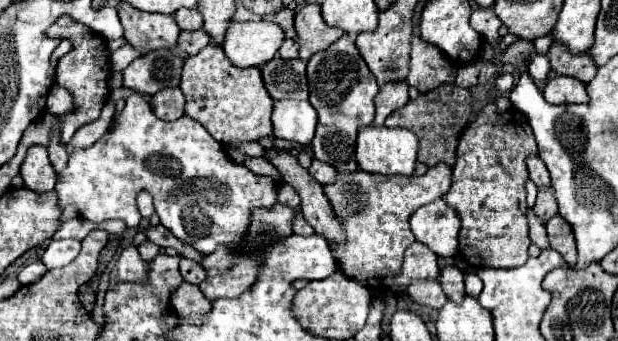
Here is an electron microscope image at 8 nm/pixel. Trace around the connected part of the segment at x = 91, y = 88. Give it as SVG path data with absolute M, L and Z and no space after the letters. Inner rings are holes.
M62 17L62 21L56 21L50 29L48 29L50 37L64 37L70 39L74 49L70 53L66 53L58 61L56 68L56 84L68 89L76 101L76 111L70 115L60 117L62 119L62 143L66 145L72 135L76 133L76 129L80 129L86 123L92 123L100 117L100 111L110 95L108 89L108 77L110 77L110 57L108 57L108 47L106 47L106 39L102 35L92 35L92 31L68 17Z

